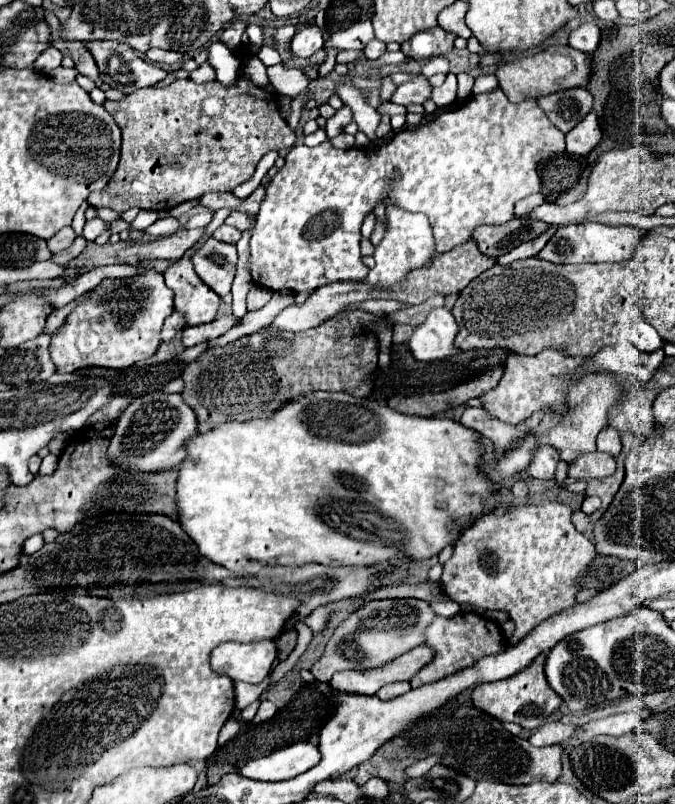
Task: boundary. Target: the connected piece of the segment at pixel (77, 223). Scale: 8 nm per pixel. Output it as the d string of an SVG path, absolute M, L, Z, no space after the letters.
M85 201L80 206L80 208L78 209L77 213L75 214L75 216L73 218L71 227L73 228L73 230L75 231L77 236L82 235L83 227L86 222L85 211L87 210L88 207L89 207L89 204L87 201Z

